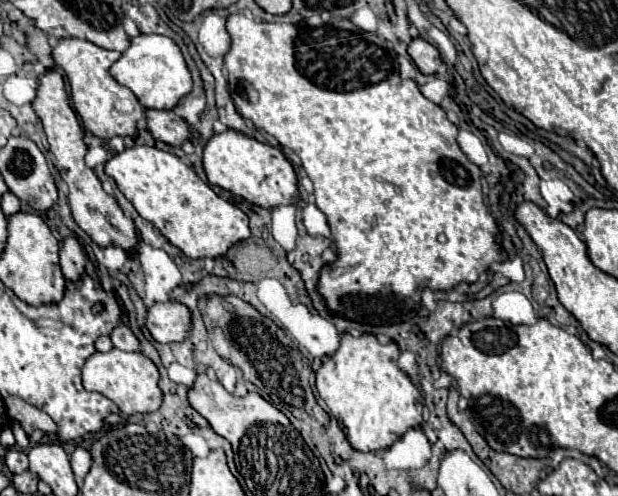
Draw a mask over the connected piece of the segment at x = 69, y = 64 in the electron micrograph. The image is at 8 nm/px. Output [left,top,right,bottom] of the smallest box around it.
[53,38,143,140]

